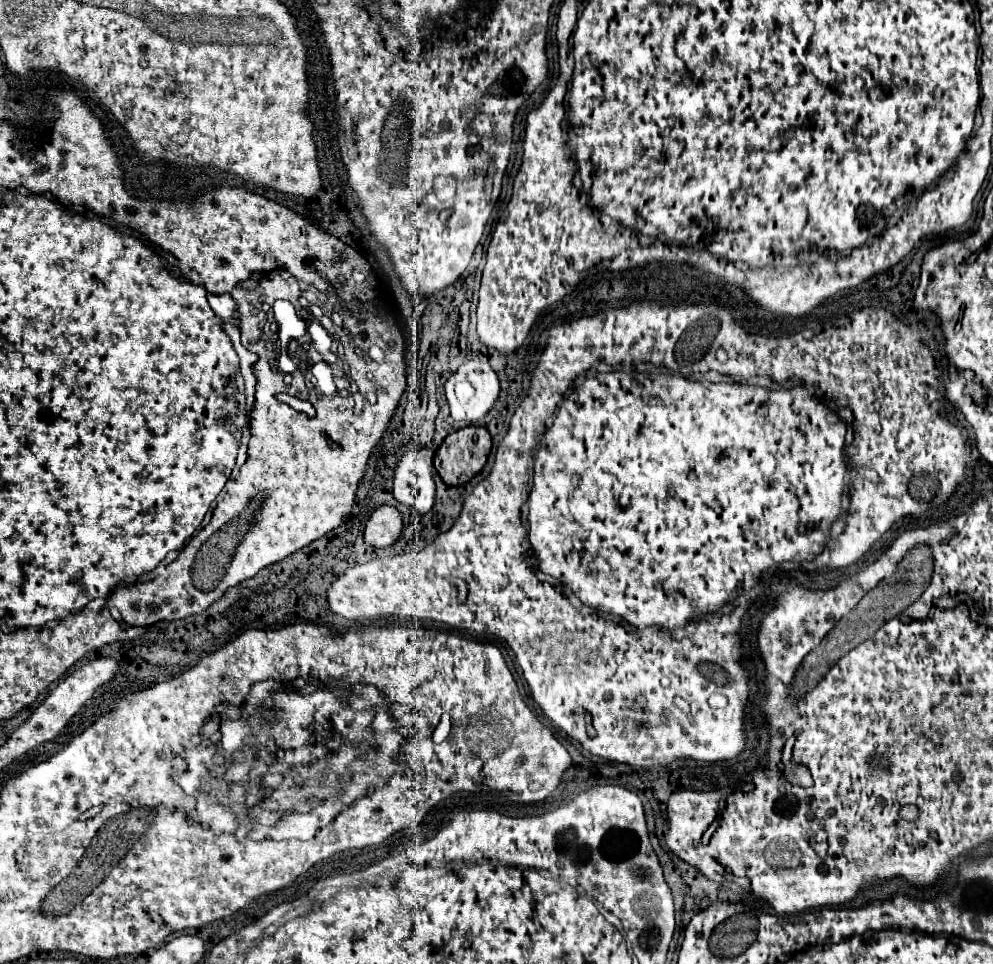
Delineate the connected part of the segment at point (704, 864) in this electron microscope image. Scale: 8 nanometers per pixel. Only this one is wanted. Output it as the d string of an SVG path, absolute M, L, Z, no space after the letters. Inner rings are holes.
M676 791L676 793L672 793L672 797L668 801L670 827L664 835L666 847L676 857L680 857L682 861L694 865L696 869L702 871L702 875L706 875L712 881L714 881L714 859L708 857L708 847L702 843L702 835L706 833L710 823L716 819L718 803L720 803L720 793L696 793L696 791Z

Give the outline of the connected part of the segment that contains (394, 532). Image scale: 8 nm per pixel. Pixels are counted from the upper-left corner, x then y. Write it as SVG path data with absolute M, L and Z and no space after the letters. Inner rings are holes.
M380 505L368 519L364 541L372 547L388 547L402 533L402 515L392 505Z

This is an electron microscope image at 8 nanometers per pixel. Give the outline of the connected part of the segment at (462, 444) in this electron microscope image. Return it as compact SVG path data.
M470 425L450 433L434 455L434 467L446 485L468 483L486 465L492 449L486 427Z

